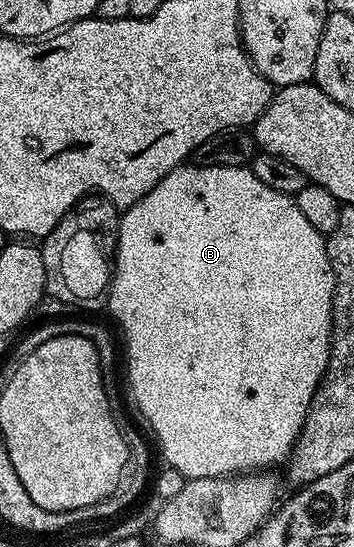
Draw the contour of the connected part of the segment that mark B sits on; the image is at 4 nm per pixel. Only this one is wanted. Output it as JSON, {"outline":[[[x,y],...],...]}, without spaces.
{"outline":[[[185,164],[177,166],[171,170],[160,183],[142,200],[138,200],[133,206],[127,207],[123,211],[120,219],[120,232],[116,235],[116,261],[112,272],[112,285],[108,287],[106,299],[107,309],[112,309],[112,314],[116,317],[116,322],[120,325],[120,330],[124,333],[124,346],[128,349],[128,390],[132,393],[132,398],[136,401],[136,406],[140,409],[140,414],[152,425],[152,430],[156,433],[156,438],[160,441],[160,450],[164,453],[164,462],[172,466],[178,472],[182,472],[184,479],[190,478],[227,478],[229,476],[240,476],[245,472],[260,472],[264,466],[272,466],[275,462],[280,462],[289,457],[292,447],[296,445],[296,438],[304,428],[304,421],[308,415],[308,409],[312,403],[312,397],[316,394],[316,389],[320,386],[320,381],[324,378],[324,373],[330,360],[332,351],[332,297],[336,287],[336,274],[332,270],[332,262],[328,259],[328,243],[325,235],[320,234],[308,223],[306,216],[298,212],[298,204],[295,197],[274,192],[254,176],[254,172],[248,166],[198,166],[195,164]]]}

